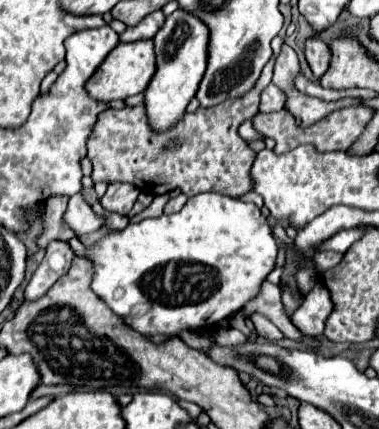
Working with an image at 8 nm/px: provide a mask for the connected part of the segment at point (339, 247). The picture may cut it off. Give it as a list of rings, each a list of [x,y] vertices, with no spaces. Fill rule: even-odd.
[[[341,230],[341,232],[337,232],[335,236],[331,236],[325,244],[321,244],[321,248],[323,248],[323,250],[345,252],[345,250],[349,250],[349,246],[351,246],[357,238],[361,238],[361,234],[359,234],[357,230]]]

